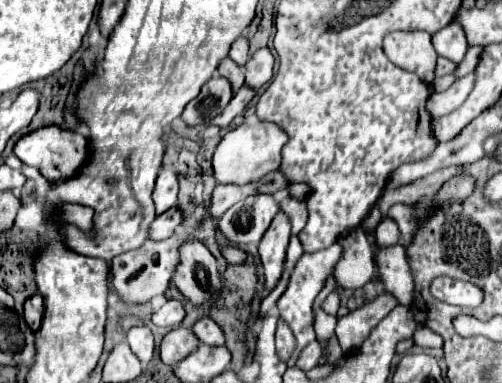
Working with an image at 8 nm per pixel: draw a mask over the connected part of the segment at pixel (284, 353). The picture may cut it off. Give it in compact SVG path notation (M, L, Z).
M278 322L278 330L276 330L276 352L278 356L286 362L292 354L292 346L294 346L294 338L292 338L292 332L288 330L286 322Z

